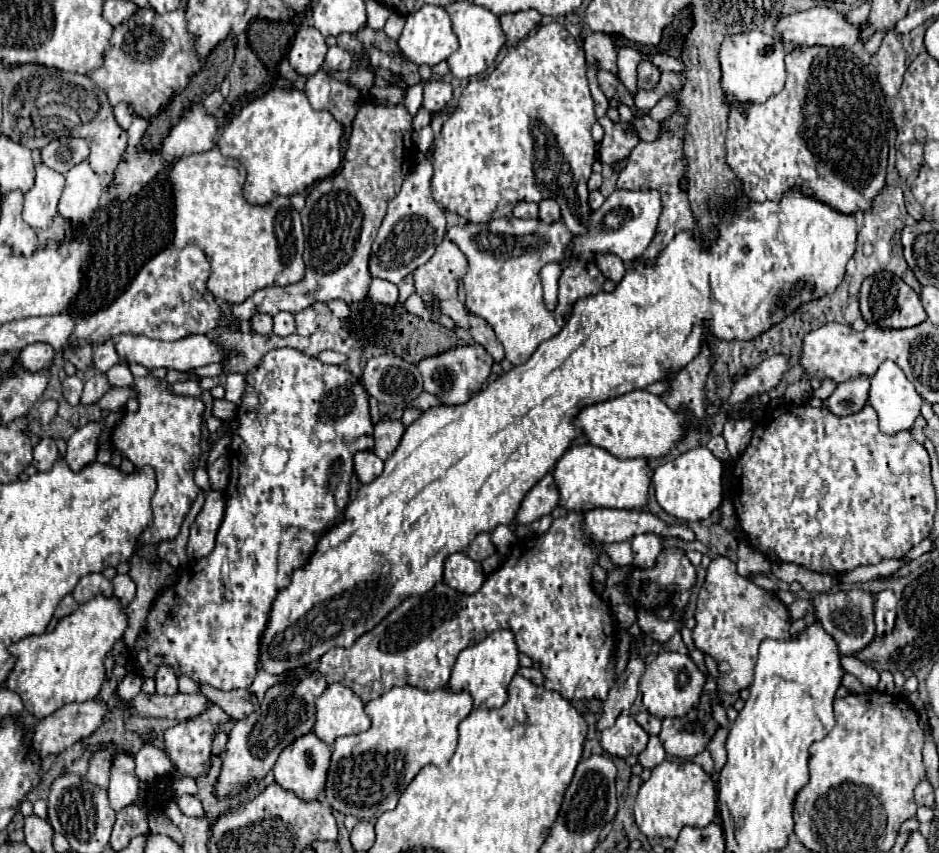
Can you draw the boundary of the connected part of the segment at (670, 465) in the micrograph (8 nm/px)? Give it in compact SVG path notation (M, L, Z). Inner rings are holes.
M707 447L689 449L677 459L667 461L665 465L655 469L653 485L657 501L669 515L677 517L679 521L707 519L721 505L721 493L723 493L721 475L723 475L723 463Z

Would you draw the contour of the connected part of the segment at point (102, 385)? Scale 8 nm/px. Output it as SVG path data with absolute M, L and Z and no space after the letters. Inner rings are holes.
M103 373L87 379L83 395L81 395L81 405L95 405L107 391L109 391L109 383Z

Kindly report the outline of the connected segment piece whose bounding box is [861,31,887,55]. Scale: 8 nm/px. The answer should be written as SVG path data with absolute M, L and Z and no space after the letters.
M877 31L877 33L873 33L867 41L863 41L863 43L861 43L861 45L863 45L863 51L869 53L869 55L873 55L873 53L879 49L879 45L881 45L885 33L887 33L887 31Z

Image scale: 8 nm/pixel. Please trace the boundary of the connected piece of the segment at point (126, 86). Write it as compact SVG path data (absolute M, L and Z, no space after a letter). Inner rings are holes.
M151 7L137 9L131 19L117 25L111 37L111 47L103 53L103 65L89 73L91 81L107 93L111 105L121 101L129 103L135 115L143 119L155 117L173 95L181 93L205 59L193 53L191 35L185 27L185 11L155 13Z

